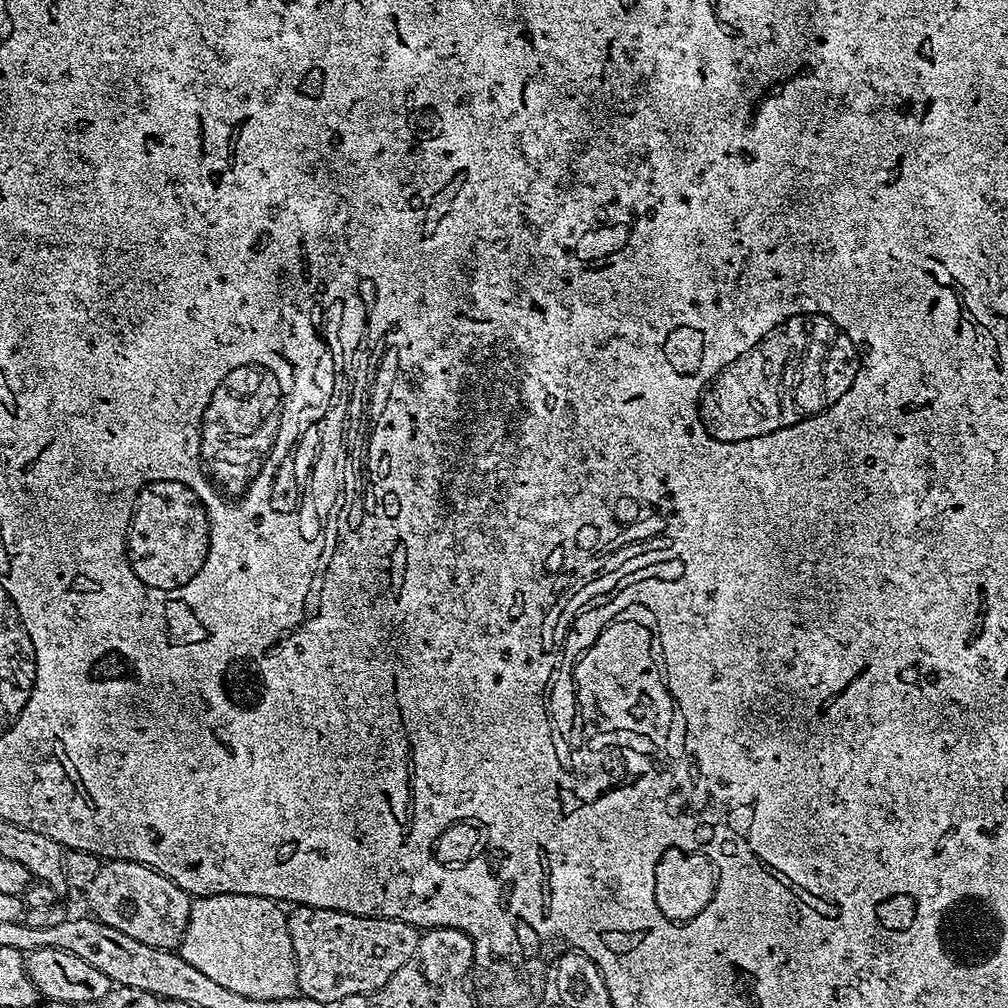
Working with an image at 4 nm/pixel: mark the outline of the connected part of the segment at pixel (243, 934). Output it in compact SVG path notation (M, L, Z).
M218 894L202 896L192 901L190 918L180 940L181 958L202 970L206 978L234 990L234 994L246 994L246 998L290 998L297 995L296 959L290 942L288 912L277 901L250 894Z

